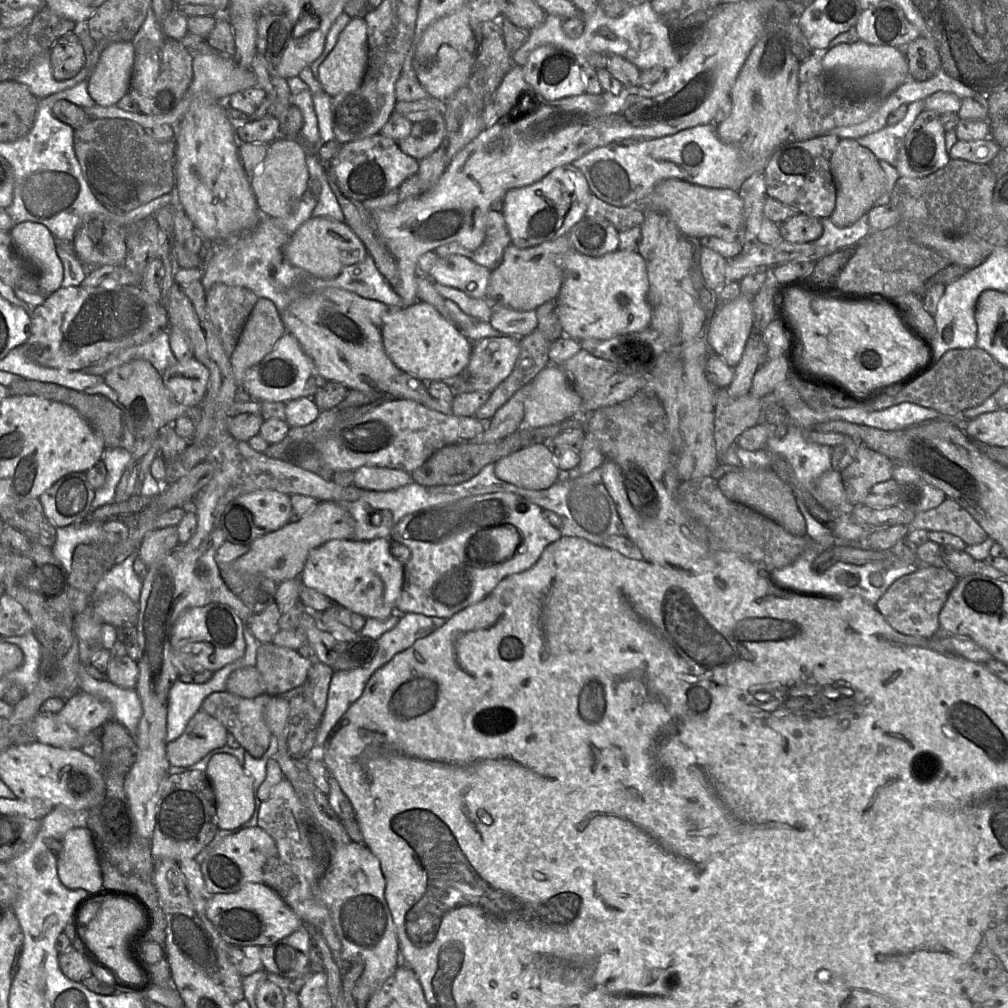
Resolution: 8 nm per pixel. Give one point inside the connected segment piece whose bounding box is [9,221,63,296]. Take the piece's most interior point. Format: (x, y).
(33, 242)

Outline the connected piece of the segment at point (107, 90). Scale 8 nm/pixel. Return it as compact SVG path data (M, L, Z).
M131 41L108 45L87 78L88 93L97 105L113 106L129 91L135 59Z

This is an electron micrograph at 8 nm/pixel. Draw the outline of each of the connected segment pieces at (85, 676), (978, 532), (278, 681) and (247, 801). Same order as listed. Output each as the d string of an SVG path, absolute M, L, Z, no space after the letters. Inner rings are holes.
M81 662L78 668L79 689L110 704L113 719L135 736L143 713L136 689L118 687L108 681L98 681L90 676Z
M945 499L934 509L916 513L908 527L909 531L946 532L959 537L966 545L980 544L988 538L973 517L952 499Z
M273 642L261 643L257 649L256 667L263 679L264 692L270 696L281 696L303 686L312 663L298 651Z
M228 753L214 755L207 766L208 776L216 796L218 828L232 830L249 821L255 809L253 779L238 759Z

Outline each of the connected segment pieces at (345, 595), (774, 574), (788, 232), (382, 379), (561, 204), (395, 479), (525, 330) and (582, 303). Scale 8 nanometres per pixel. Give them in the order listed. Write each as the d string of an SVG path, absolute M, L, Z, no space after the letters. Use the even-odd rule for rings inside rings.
M389 538L333 539L309 552L300 575L302 585L329 596L365 618L385 620L397 611L404 583L404 564L390 550Z
M813 541L818 545L814 545L812 548L806 550L792 564L775 569L769 573L776 585L787 590L809 595L838 597L858 595L869 604L875 606L891 584L903 576L916 572L920 567L919 563L905 564L904 562L898 561L891 552L885 552L887 553L887 558L883 561L870 562L864 565L854 565L837 561L825 572L816 574L812 571L811 565L816 556L821 553L823 547L821 547L822 543L820 541ZM872 575L882 576L882 585L880 587L875 587L871 584Z
M805 213L795 214L779 224L781 239L792 243L813 242L823 232L821 220Z
M325 288L292 302L281 314L286 331L292 334L303 351L312 359L326 381L335 381L348 389L361 392L387 393L387 386L401 371L385 353L382 341L384 316L390 307L340 288Z
M571 164L558 166L538 181L508 190L500 201L500 211L511 237L511 244L526 248L551 241L585 216L592 195L586 178Z
M364 465L354 471L353 485L373 491L390 491L413 482L411 474L401 469Z
M491 303L489 323L502 335L523 337L537 327L535 310L520 311L506 307L500 303Z
M572 248L564 255L562 269L563 280L554 301L563 335L577 341L589 338L606 340L616 336L630 337L650 327L652 312L647 300L649 279L645 260L636 250L618 249L600 257L591 257Z

